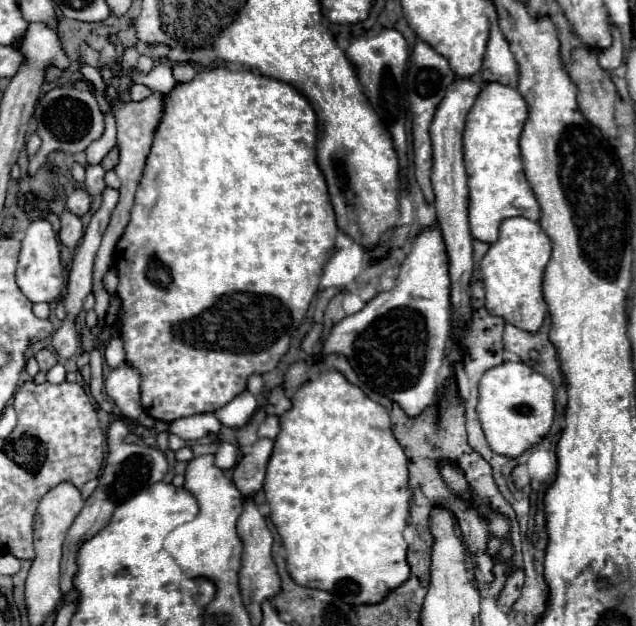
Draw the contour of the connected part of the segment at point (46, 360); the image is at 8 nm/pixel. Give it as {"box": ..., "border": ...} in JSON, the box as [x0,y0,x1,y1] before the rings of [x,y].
{"box":[35,349,57,371],"border":[[[41,349],[41,351],[37,351],[35,357],[37,357],[37,363],[39,363],[39,369],[41,369],[41,371],[49,371],[49,369],[57,363],[55,353],[51,353],[49,349]]]}

